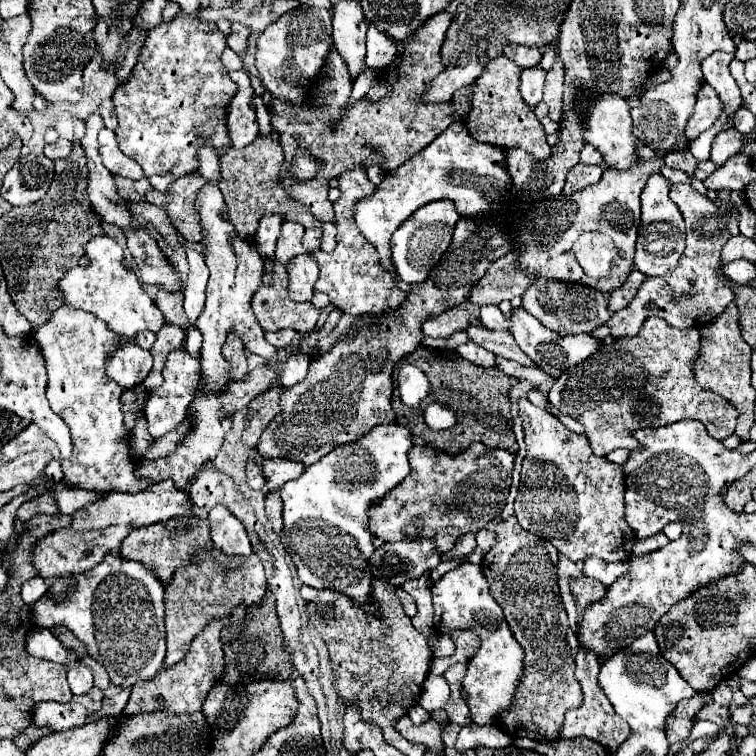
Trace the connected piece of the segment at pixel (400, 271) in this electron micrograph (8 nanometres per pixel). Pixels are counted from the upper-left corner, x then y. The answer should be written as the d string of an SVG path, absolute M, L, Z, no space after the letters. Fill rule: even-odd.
M438 200L418 208L418 212L414 212L414 216L410 216L410 220L406 220L406 224L396 228L390 246L392 246L394 272L402 282L424 284L430 270L438 264L442 254L446 252L446 248L452 240L456 220L460 220L460 218L458 218L458 212L454 210L454 204L450 200Z

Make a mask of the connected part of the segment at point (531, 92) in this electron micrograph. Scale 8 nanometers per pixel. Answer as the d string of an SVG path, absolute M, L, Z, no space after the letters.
M532 66L532 68L526 68L522 70L520 74L520 94L522 94L522 100L530 106L530 108L536 108L536 104L542 100L542 88L544 88L544 76L546 72L538 66Z

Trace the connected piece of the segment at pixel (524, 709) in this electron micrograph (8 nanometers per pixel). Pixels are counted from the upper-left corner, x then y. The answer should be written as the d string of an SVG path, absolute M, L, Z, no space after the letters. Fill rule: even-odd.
M510 516L502 520L496 526L496 544L490 548L490 552L482 560L482 572L488 578L490 584L490 594L502 608L506 622L510 630L514 632L514 638L518 644L524 648L524 664L526 668L522 670L522 680L518 680L518 692L514 694L514 704L498 716L498 726L504 728L510 736L520 736L520 738L530 738L538 742L554 742L560 738L560 730L564 726L564 714L570 708L582 706L582 688L580 682L574 678L574 656L580 650L576 632L568 624L568 616L564 612L564 604L558 592L558 578L556 578L556 564L558 564L558 550L548 542L542 540L530 532L526 532L516 516Z

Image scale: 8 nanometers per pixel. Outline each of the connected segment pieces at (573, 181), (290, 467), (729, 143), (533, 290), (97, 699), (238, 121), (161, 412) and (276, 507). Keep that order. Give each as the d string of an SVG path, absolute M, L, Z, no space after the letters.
M576 164L566 178L566 186L564 186L564 194L572 194L580 188L586 188L590 184L596 184L602 178L602 168L600 166L584 166L584 164Z
M264 456L258 458L258 462L264 468L266 474L266 488L274 490L274 488L282 488L288 480L298 478L304 472L304 464L298 464L294 460L266 460Z
M736 128L720 132L720 134L716 134L716 138L712 142L712 156L710 156L710 160L720 166L724 160L728 160L736 152L740 152L742 144L744 144L742 134Z
M534 280L526 294L522 296L522 308L536 316L546 328L558 332L558 334L580 334L580 332L592 332L594 328L606 324L606 320L612 316L608 310L608 296L584 288L582 284L566 284L556 280Z
M93 687L84 696L74 696L66 704L60 702L40 702L32 716L34 726L48 726L52 730L68 730L88 722L94 712L102 707L103 691Z
M244 70L230 72L230 78L238 86L238 94L232 98L228 106L230 108L228 110L228 132L230 132L232 148L244 148L258 136L256 114L254 114L254 108L250 106L254 90Z
M184 348L170 352L166 362L168 364L164 366L164 384L162 384L162 388L150 392L146 408L144 408L148 432L154 439L164 436L166 432L176 428L186 418L188 406L190 406L196 386L198 386L198 364L200 362L196 358L192 358Z
M274 490L274 492L266 494L266 516L270 518L274 530L280 532L282 530L282 498L280 498L280 490Z

